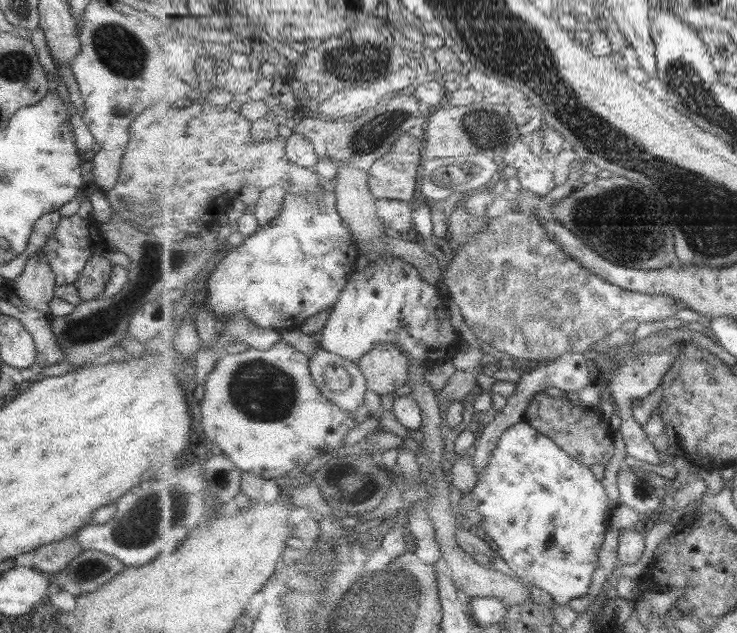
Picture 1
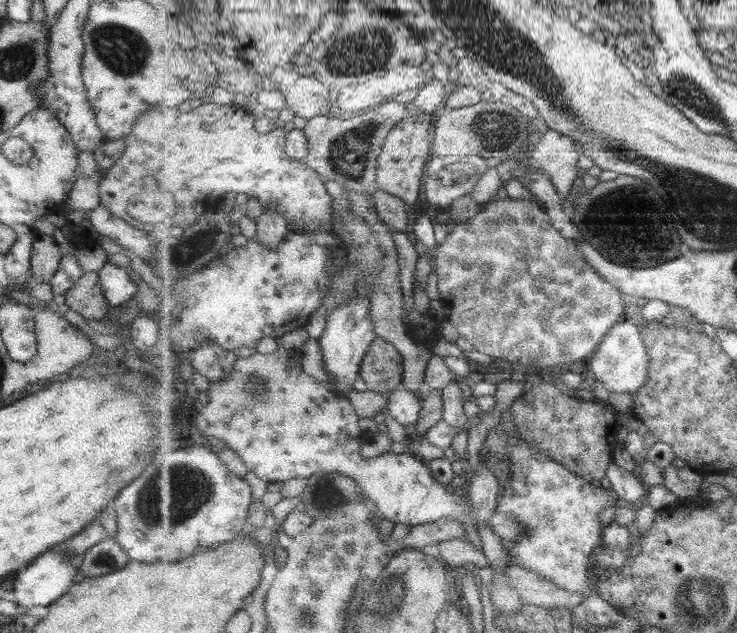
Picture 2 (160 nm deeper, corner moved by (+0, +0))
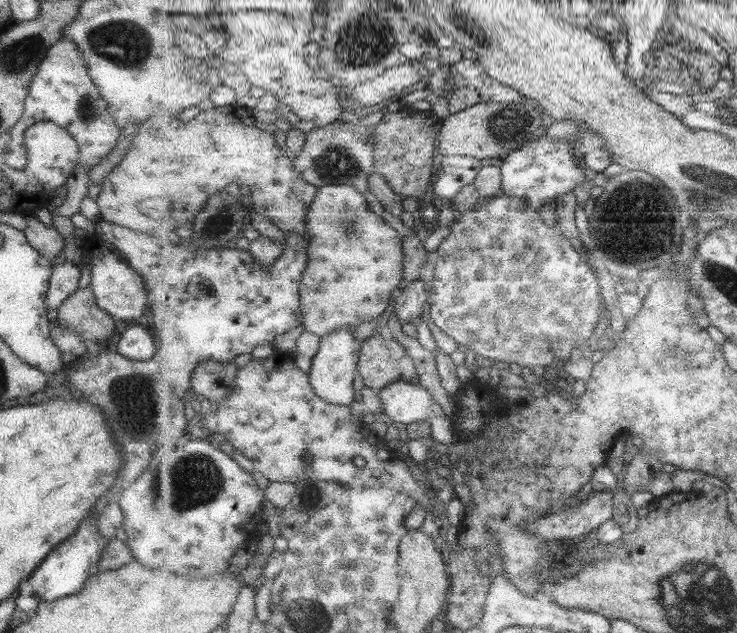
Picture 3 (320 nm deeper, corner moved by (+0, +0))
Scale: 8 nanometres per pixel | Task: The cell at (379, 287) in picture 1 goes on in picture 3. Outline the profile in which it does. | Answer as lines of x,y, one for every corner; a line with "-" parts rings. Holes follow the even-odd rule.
344,326
322,337
319,352
313,359
312,369
308,372
314,391
331,404
351,406
355,400
353,380
357,376
362,347
357,345
359,340
354,335
354,330
353,326

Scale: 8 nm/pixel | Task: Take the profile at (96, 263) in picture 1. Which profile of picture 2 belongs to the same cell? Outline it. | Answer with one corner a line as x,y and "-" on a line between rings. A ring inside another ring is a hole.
95,271
83,272
75,284
62,295
65,306
80,314
81,320
95,323
106,316
105,310
107,310
108,302
102,295
98,273

